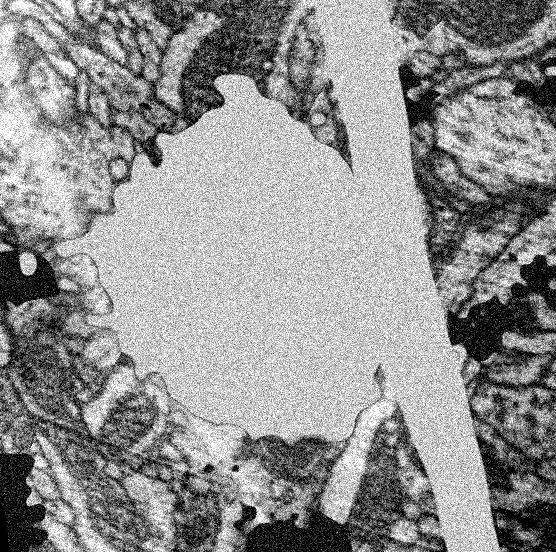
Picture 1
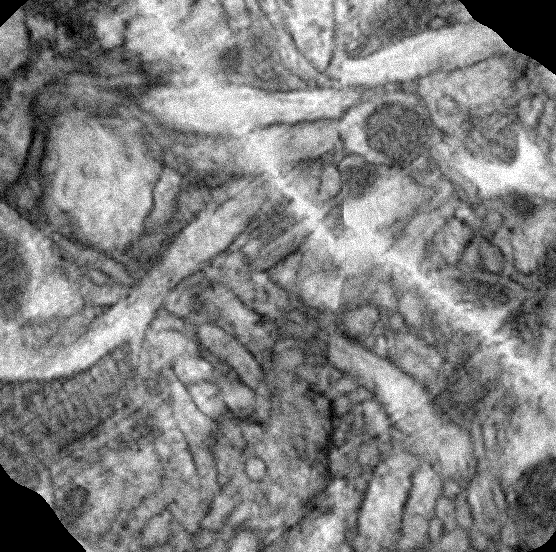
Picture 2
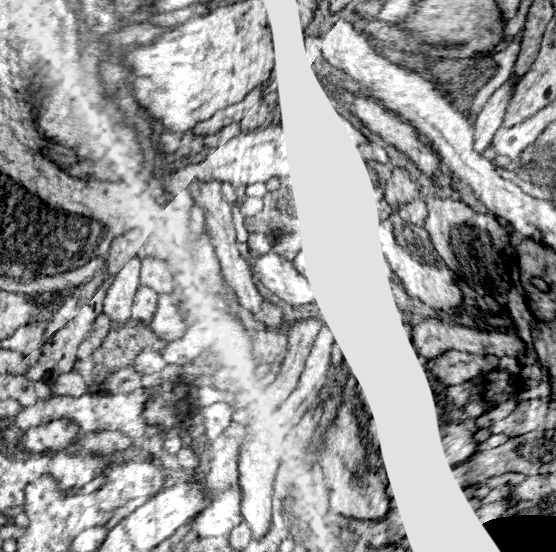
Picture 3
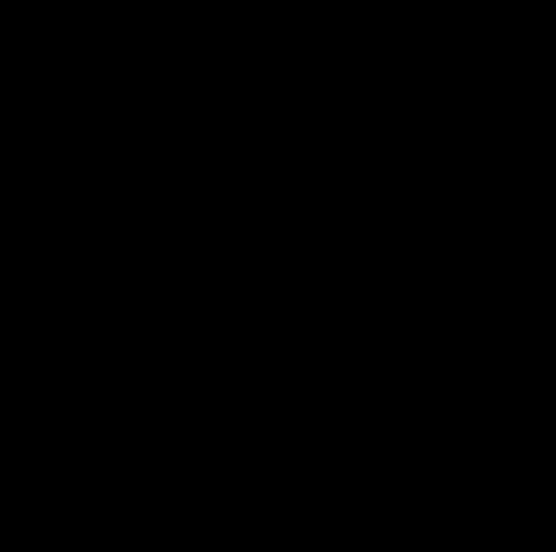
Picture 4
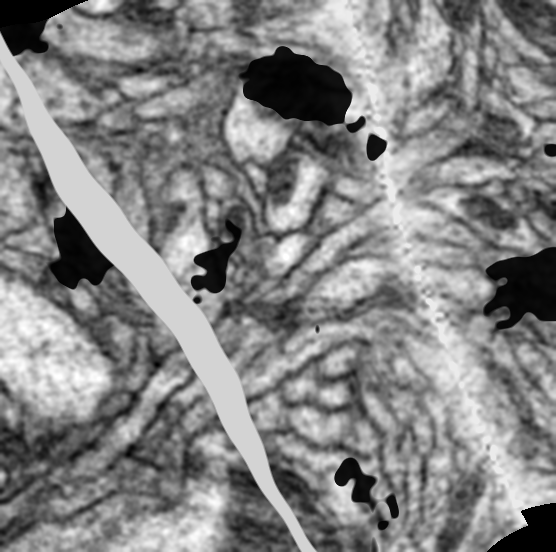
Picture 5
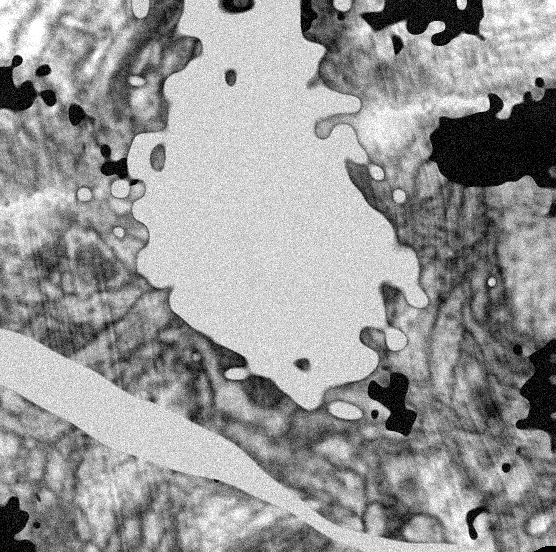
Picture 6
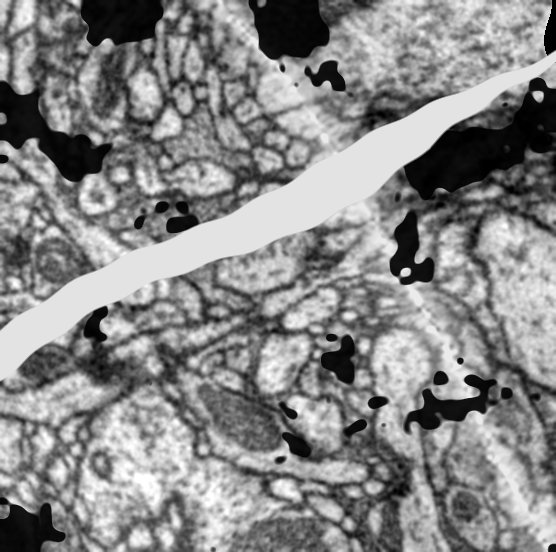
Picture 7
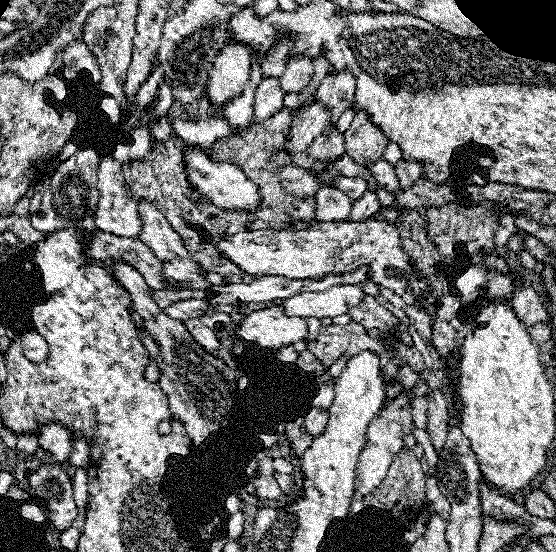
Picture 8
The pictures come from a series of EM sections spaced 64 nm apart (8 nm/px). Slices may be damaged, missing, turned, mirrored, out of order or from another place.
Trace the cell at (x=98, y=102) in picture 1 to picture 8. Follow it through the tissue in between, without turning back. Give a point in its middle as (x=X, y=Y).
(x=269, y=100)

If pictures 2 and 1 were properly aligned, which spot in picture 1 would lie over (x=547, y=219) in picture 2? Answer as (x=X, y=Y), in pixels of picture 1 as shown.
(x=169, y=543)

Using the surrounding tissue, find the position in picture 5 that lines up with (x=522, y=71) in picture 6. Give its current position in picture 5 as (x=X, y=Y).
(x=55, y=534)

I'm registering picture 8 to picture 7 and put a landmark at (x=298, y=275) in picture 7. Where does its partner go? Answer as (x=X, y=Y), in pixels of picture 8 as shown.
(x=312, y=268)

